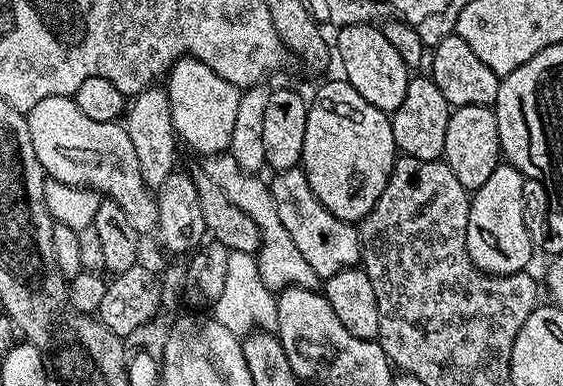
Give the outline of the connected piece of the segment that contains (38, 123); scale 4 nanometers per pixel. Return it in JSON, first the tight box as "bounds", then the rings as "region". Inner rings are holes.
{"bounds":[26,97,158,234],"region":[[[72,97],[41,99],[26,116],[34,155],[38,155],[38,163],[51,180],[95,189],[126,211],[126,219],[130,219],[136,233],[155,234],[158,203],[138,171],[134,143],[130,143],[130,135],[126,135],[123,124],[115,121],[98,123],[98,119],[90,119],[83,111],[78,111]]]}

